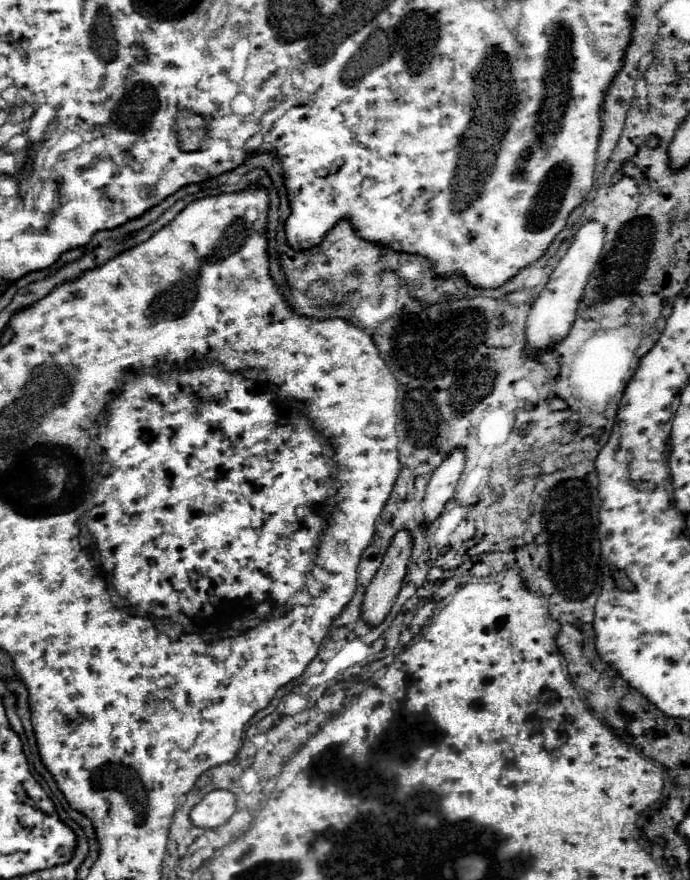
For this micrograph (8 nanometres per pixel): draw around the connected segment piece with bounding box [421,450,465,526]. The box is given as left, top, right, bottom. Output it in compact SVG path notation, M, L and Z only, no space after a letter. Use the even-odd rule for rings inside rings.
M455 450L433 472L433 476L427 484L427 490L425 490L425 498L421 500L421 508L423 508L421 524L423 526L433 524L441 516L447 500L451 500L455 494L455 486L457 486L457 480L461 476L463 468L465 468L463 450Z

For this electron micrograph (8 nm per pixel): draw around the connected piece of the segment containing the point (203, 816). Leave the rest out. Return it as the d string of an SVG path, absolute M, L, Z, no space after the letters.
M227 790L209 792L193 810L191 820L201 828L215 828L225 824L235 812L235 794Z

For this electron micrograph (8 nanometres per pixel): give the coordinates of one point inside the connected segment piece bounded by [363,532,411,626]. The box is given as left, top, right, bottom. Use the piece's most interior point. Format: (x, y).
(379, 596)

